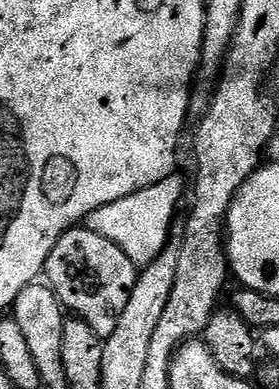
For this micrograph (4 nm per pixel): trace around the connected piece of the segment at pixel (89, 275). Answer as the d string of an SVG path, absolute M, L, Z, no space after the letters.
M73 228L66 231L58 240L58 244L54 244L44 266L47 285L56 293L60 305L65 311L90 324L90 328L94 328L94 332L101 340L108 338L110 332L118 328L118 316L122 316L122 308L126 308L130 301L130 292L134 292L137 273L138 267L132 263L130 256L126 256L126 252L122 252L122 248L118 248L118 244L106 240L106 236L98 236L98 232L90 228Z

